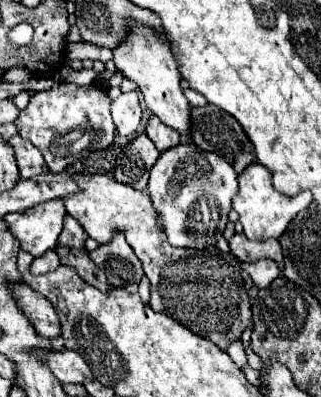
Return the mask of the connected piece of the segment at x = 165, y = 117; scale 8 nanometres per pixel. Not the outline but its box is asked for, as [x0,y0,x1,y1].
[113,24,191,144]

